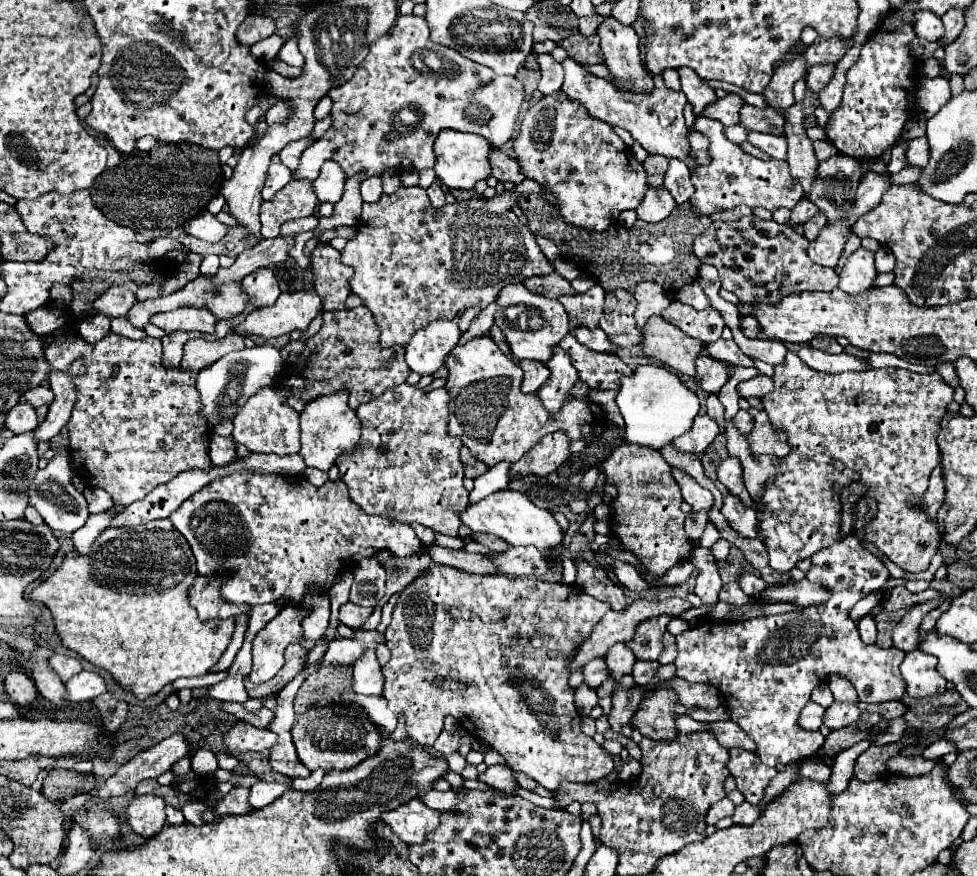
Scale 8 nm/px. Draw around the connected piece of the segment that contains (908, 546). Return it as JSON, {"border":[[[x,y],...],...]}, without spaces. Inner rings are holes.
{"border":[[[788,352],[786,354],[786,364],[782,366],[776,366],[774,368],[774,390],[768,392],[764,398],[762,398],[762,404],[764,404],[764,410],[768,412],[770,416],[770,422],[774,428],[780,428],[786,432],[788,436],[788,442],[792,446],[792,452],[798,454],[798,456],[808,456],[808,454],[816,454],[816,444],[822,446],[822,452],[834,460],[842,460],[846,464],[846,468],[852,468],[856,470],[860,476],[862,476],[862,484],[868,486],[868,496],[874,496],[876,502],[878,502],[878,514],[876,518],[872,520],[874,522],[874,534],[868,532],[868,538],[874,540],[874,546],[884,552],[894,564],[898,564],[902,570],[906,572],[924,572],[928,566],[930,566],[930,560],[932,556],[936,554],[936,546],[940,542],[940,532],[938,532],[938,524],[936,522],[930,522],[926,518],[926,514],[918,508],[912,508],[908,498],[910,496],[922,496],[928,488],[928,478],[930,478],[930,472],[940,464],[940,450],[938,450],[938,444],[936,444],[936,436],[938,436],[938,430],[940,430],[940,420],[942,416],[946,414],[946,406],[952,402],[952,386],[948,386],[940,374],[916,374],[916,372],[910,372],[910,370],[900,370],[900,368],[882,368],[882,370],[868,370],[868,372],[842,372],[842,374],[822,374],[822,372],[816,372],[812,368],[808,368],[796,352]]]}

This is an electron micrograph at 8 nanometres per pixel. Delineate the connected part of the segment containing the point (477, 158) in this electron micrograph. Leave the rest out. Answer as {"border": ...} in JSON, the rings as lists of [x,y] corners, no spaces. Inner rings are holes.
{"border":[[[444,130],[434,142],[434,154],[436,154],[434,174],[446,188],[462,188],[462,190],[474,188],[478,180],[486,180],[490,176],[490,162],[488,162],[490,150],[492,146],[476,134]]]}

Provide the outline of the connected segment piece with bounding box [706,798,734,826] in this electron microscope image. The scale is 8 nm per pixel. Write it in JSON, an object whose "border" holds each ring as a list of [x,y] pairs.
{"border":[[[724,798],[724,800],[716,802],[716,804],[708,810],[708,814],[706,814],[706,824],[714,826],[720,818],[726,818],[726,816],[732,816],[732,814],[734,814],[734,804],[732,804],[728,798]]]}

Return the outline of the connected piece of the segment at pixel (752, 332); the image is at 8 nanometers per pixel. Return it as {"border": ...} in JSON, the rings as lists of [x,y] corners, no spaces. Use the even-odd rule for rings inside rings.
{"border":[[[744,316],[744,318],[740,320],[740,330],[744,332],[746,338],[762,338],[760,326],[756,324],[756,318],[752,318],[752,316]]]}

